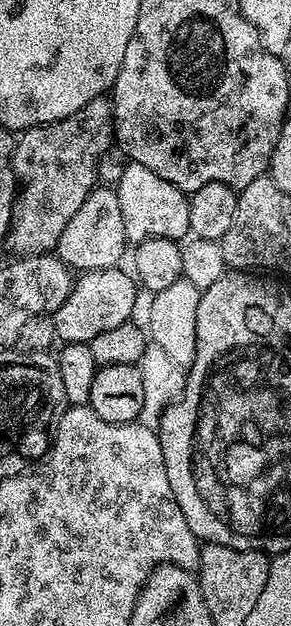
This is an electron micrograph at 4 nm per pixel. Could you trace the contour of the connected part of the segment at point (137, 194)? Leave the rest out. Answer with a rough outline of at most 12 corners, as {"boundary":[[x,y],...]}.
{"boundary":[[128,162],[117,192],[128,240],[186,240],[188,196]]}

